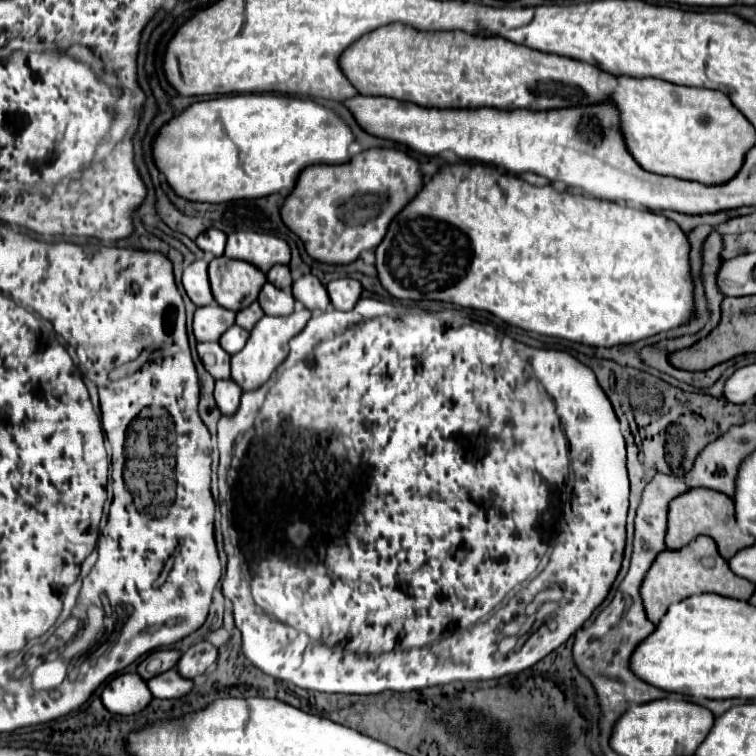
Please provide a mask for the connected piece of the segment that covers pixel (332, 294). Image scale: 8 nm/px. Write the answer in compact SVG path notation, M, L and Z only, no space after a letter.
M343 277L343 279L335 279L327 285L327 291L329 291L329 299L331 299L331 305L339 311L351 311L355 307L355 303L359 301L361 297L361 283L357 279L351 279L351 277Z

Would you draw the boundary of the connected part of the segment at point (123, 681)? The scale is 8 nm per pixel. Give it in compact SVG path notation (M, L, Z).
M137 673L117 675L101 693L103 705L115 715L135 715L151 703L151 691Z

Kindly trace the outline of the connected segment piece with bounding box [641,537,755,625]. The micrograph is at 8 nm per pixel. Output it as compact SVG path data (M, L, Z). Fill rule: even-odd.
M697 537L691 541L687 547L677 549L677 551L663 551L657 555L655 563L651 565L649 573L645 575L645 581L641 585L641 597L645 603L647 617L657 625L661 617L667 613L671 603L683 601L695 593L717 593L723 597L733 597L733 599L745 599L751 597L755 591L755 583L731 573L727 561L719 555L717 545L711 537ZM701 559L711 559L711 565L705 565Z

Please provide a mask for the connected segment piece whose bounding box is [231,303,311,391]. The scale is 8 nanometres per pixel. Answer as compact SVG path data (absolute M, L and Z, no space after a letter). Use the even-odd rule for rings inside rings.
M297 303L293 315L289 315L289 317L267 317L265 315L253 327L245 349L231 357L231 379L235 379L235 383L241 387L241 391L259 389L259 385L263 385L271 377L271 373L285 361L285 357L289 353L289 339L295 337L307 325L309 317L311 317L311 311Z

